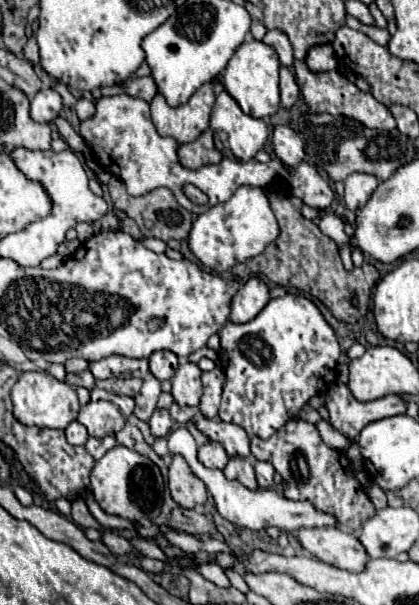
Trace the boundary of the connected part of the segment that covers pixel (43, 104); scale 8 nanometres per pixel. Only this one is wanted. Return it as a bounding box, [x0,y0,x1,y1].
[30,88,62,122]

